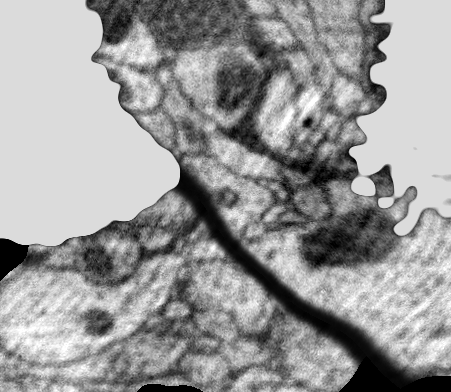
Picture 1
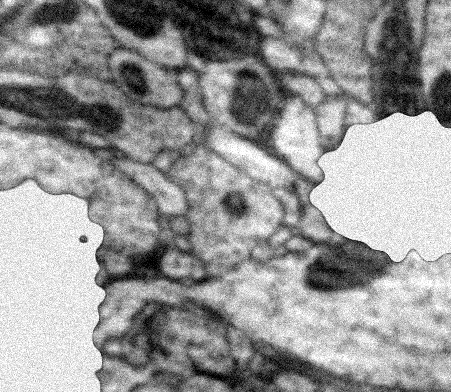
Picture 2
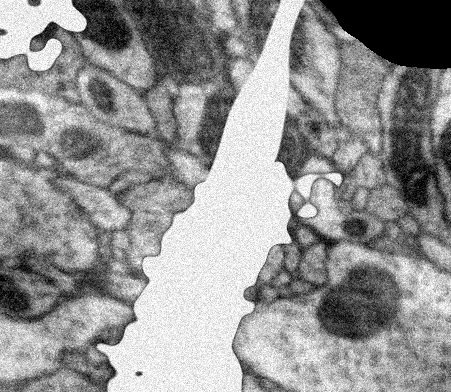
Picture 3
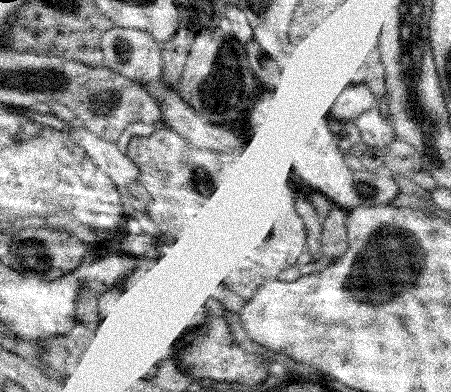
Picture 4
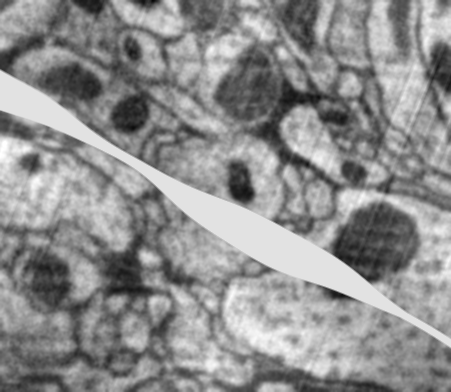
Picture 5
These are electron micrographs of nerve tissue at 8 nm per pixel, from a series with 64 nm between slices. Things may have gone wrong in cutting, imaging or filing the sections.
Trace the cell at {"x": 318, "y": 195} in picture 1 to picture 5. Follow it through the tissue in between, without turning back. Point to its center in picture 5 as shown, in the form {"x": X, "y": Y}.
{"x": 319, "y": 195}

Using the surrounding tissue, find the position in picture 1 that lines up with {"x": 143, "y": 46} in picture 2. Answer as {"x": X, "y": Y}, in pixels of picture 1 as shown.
{"x": 114, "y": 49}

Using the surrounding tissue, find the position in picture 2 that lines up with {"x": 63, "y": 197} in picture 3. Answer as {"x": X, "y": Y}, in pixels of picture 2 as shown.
{"x": 113, "y": 173}

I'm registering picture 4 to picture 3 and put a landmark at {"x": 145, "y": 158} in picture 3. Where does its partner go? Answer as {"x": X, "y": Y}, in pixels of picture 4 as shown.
{"x": 149, "y": 113}

